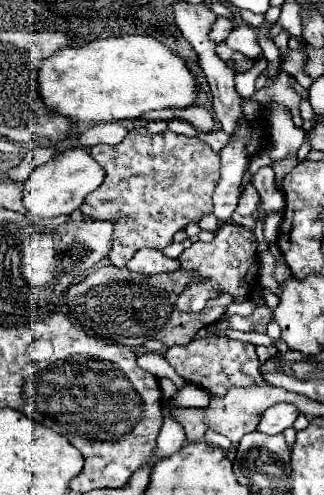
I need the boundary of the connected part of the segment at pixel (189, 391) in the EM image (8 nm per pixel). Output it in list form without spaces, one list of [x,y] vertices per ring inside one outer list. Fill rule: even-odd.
[[[186,385],[184,389],[176,391],[176,395],[168,403],[180,405],[180,407],[206,407],[208,401],[210,401],[210,395],[204,389],[198,389],[196,385]]]

